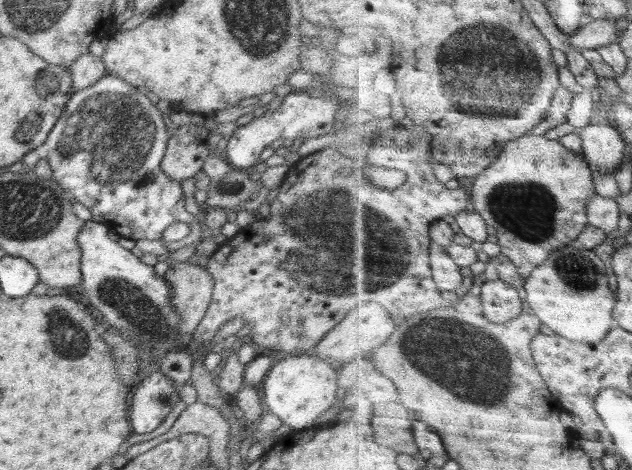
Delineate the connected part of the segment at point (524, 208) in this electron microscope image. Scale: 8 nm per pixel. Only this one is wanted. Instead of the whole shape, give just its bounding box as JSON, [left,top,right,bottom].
[472,134,596,279]

